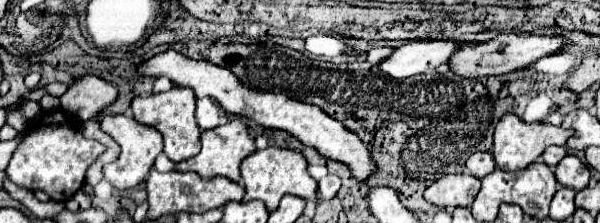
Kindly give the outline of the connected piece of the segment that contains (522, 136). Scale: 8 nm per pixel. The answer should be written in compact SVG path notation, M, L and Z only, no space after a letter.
M505 115L495 127L495 145L493 157L499 169L503 171L521 171L537 161L537 157L549 145L565 145L573 133L563 127L555 127L549 123L523 123L517 115Z

